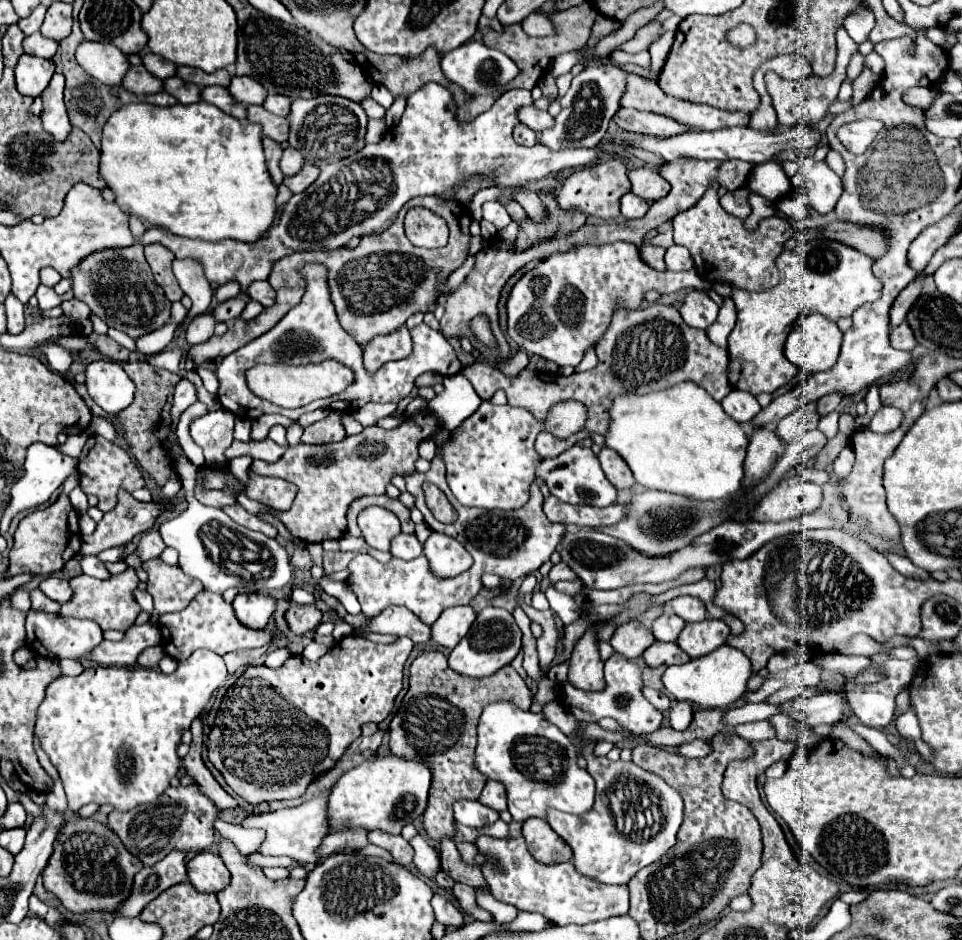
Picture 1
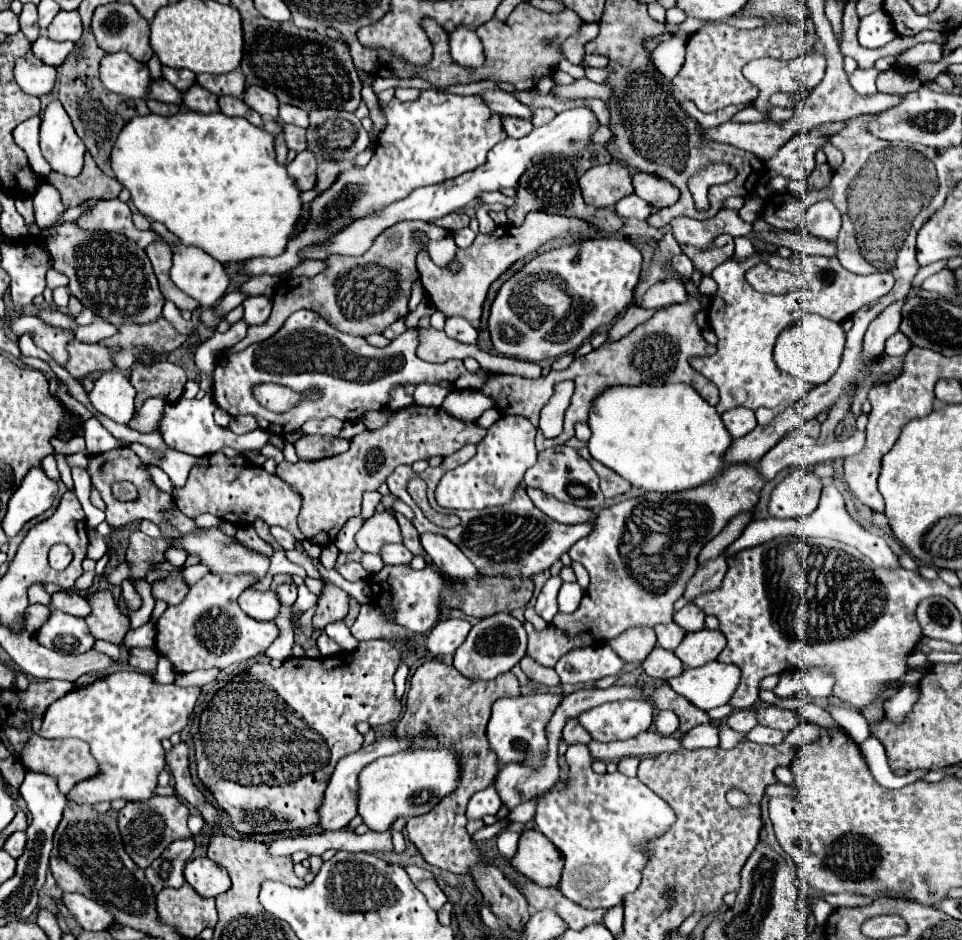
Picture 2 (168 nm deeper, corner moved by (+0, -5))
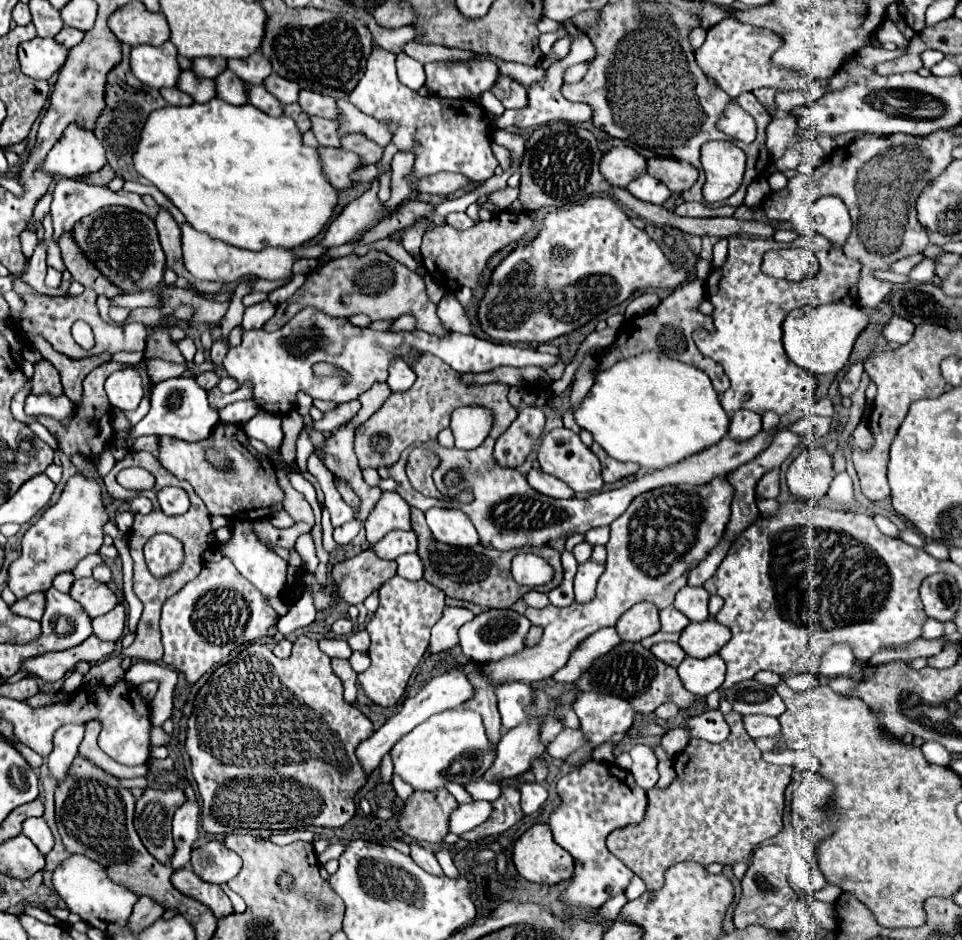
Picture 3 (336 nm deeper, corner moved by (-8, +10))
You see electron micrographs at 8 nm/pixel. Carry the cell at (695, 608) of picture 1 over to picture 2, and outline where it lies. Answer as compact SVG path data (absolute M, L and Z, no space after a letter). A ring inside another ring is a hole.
M689 603L689 605L685 605L683 609L675 611L675 617L673 617L673 621L675 621L679 627L683 627L687 633L691 633L691 631L701 631L701 629L705 627L703 619L705 619L705 613L703 613L695 603Z

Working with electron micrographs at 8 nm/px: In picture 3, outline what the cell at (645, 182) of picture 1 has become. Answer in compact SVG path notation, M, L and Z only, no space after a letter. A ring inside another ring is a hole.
M649 158L647 174L661 180L673 194L691 188L697 180L697 168L673 158Z

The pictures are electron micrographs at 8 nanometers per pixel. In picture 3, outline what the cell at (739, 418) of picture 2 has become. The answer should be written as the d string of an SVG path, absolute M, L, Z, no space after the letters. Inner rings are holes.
M741 410L735 412L729 426L729 436L735 440L747 440L749 436L755 436L761 430L761 414Z

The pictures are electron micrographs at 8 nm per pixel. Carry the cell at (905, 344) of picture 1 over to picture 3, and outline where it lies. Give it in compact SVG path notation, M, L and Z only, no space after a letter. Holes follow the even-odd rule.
M893 316L883 328L883 336L895 344L907 344L911 340L913 332L915 332L915 326L901 316Z

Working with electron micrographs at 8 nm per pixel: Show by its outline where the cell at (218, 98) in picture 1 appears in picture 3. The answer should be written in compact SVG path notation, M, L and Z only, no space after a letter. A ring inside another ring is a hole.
M249 86L247 88L247 102L253 104L255 108L259 108L261 112L269 114L269 116L281 116L283 114L283 106L277 98L273 98L263 86Z

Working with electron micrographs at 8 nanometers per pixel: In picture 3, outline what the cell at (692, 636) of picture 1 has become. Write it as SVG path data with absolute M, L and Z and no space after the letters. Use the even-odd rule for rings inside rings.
M715 618L691 622L679 638L679 646L693 658L707 658L717 654L729 642L729 628L717 624Z

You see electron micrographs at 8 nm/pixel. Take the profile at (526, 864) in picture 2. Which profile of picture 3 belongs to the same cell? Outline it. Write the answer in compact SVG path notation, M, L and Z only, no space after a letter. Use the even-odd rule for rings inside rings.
M535 824L517 838L513 864L523 878L537 884L557 884L573 874L573 858L553 840L547 824Z

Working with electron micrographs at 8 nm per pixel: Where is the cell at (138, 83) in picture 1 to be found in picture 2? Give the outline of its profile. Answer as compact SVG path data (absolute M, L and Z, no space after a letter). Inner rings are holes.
M157 79L153 81L151 85L151 93L149 93L151 99L157 99L157 101L163 101L163 103L175 103L175 105L183 105L183 95L181 91L177 91L171 83L167 83L165 79Z

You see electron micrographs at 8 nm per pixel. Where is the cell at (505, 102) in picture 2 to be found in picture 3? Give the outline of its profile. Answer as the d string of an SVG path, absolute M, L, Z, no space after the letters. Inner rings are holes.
M487 60L465 64L425 64L425 86L431 94L443 98L477 98L493 88L499 78L499 68Z

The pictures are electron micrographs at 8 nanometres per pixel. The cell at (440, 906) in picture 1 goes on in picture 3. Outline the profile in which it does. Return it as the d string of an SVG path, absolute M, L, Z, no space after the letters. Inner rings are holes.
M411 844L411 858L417 862L417 866L421 866L425 872L433 874L433 876L443 876L443 870L435 858L433 852L425 850L423 846L419 844Z

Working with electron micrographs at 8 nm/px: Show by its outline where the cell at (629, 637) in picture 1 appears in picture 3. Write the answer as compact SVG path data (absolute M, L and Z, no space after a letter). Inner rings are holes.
M641 602L623 614L615 628L625 642L641 642L643 638L659 632L659 610L649 602Z

